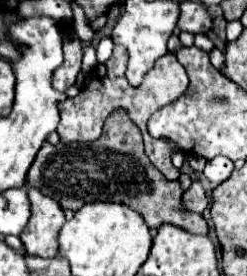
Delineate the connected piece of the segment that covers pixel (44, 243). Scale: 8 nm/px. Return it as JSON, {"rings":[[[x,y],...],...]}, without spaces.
{"rings":[[[26,181],[28,197],[32,201],[32,217],[26,229],[20,233],[20,239],[28,255],[34,257],[56,257],[58,255],[58,233],[66,223],[64,211],[60,205],[44,197],[38,189],[30,187]]]}

